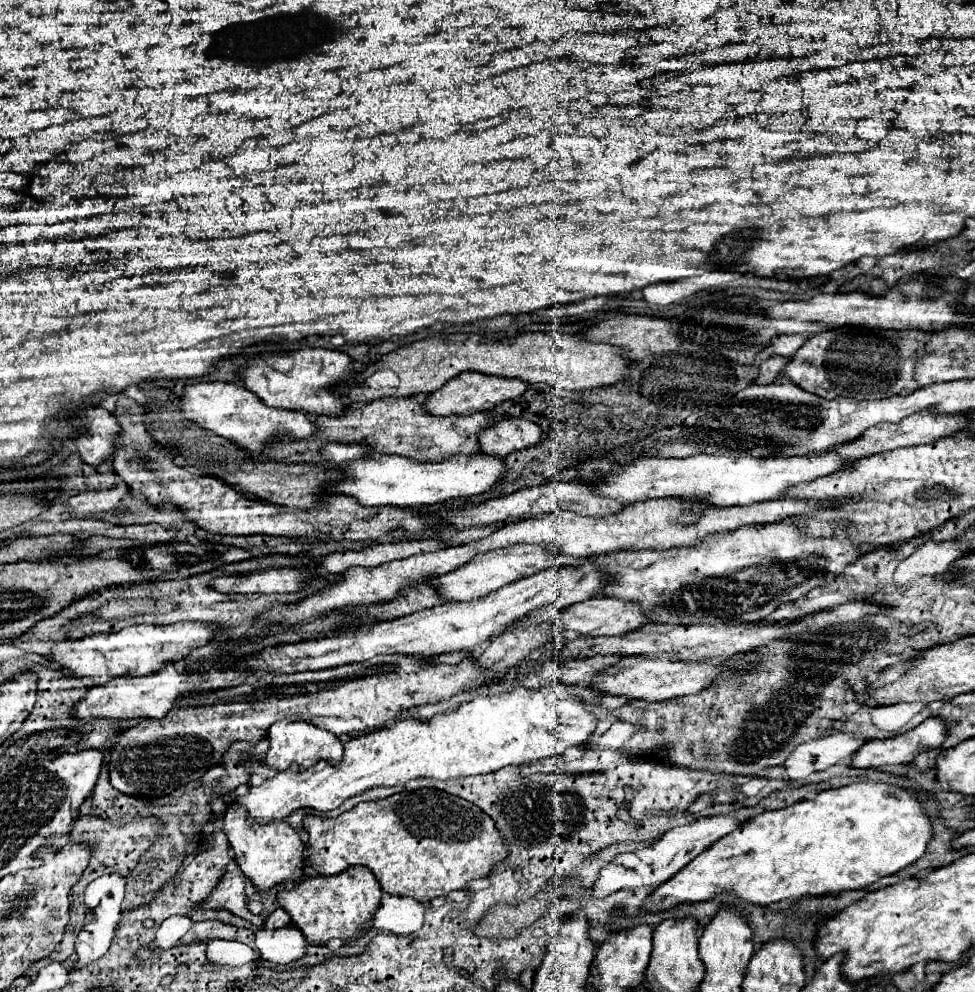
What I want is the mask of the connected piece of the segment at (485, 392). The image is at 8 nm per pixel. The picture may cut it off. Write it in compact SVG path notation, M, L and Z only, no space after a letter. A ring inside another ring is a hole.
M463 372L449 380L443 388L433 392L429 400L425 402L427 412L435 416L451 416L451 414L473 414L481 410L495 408L497 404L505 400L513 400L517 396L523 396L527 390L527 382L517 380L517 378L499 378L499 376L489 376L489 374L479 374L479 372Z

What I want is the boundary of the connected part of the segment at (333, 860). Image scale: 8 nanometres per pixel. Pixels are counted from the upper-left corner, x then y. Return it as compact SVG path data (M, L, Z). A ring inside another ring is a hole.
M433 788L399 792L385 800L363 802L337 818L305 814L303 826L309 832L307 858L317 874L331 876L343 872L349 866L367 866L379 880L383 892L395 896L411 896L419 902L447 896L451 890L463 890L469 880L485 878L491 872L493 864L507 856L507 846L503 844L493 820L481 808L459 796Z

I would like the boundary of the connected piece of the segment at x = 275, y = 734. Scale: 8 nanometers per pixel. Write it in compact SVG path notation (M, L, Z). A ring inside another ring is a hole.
M277 720L269 728L269 742L271 748L267 752L265 762L277 770L287 770L291 764L299 764L301 768L309 768L319 760L327 760L331 764L337 764L343 758L343 744L337 736L325 732L325 728L317 728L315 724L307 720Z

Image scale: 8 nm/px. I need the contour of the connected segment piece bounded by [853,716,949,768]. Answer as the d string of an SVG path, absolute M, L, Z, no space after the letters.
M931 716L921 722L917 728L897 734L885 740L869 740L865 742L855 758L855 768L881 768L887 764L909 764L925 750L939 748L949 734L947 720L941 716Z

